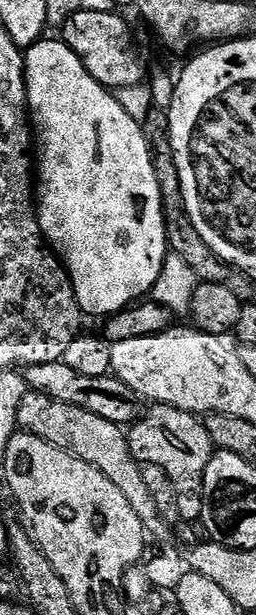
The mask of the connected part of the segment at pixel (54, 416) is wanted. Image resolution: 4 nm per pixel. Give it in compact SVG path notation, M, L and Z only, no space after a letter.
M27 392L20 403L18 412L18 429L23 433L31 433L44 439L49 445L72 454L76 459L96 467L128 499L132 511L136 511L136 519L140 519L143 530L155 542L169 542L172 527L160 515L160 507L156 507L156 499L152 499L152 491L144 483L142 465L134 458L130 443L123 426L112 423L108 419L100 419L100 415L92 415L92 411L84 411L84 407L72 407L72 403L56 403L56 399L48 399L48 395Z

